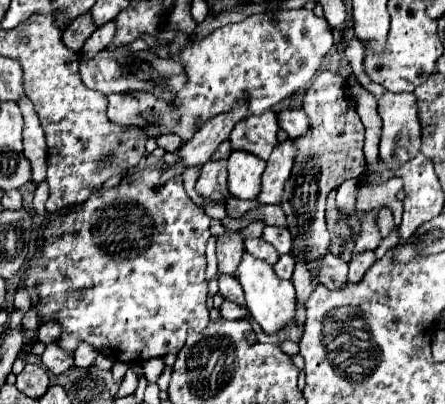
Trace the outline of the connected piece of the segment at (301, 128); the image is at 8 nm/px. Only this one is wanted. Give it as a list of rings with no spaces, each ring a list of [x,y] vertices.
[[[282,109],[282,111],[278,111],[278,123],[290,135],[290,139],[300,137],[308,129],[306,113],[302,109]]]

